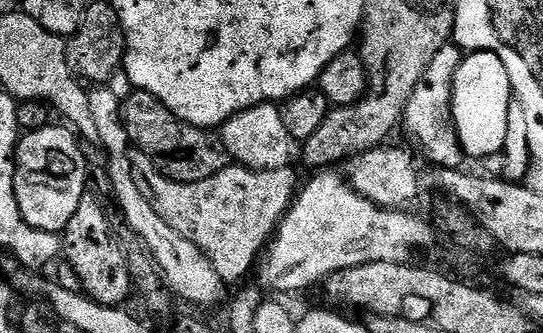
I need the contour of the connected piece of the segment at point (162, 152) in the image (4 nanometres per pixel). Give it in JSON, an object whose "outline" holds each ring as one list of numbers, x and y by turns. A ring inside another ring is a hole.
{"outline":[[133,90,130,93,121,102,121,121,129,135,130,145,136,151,147,154,147,158,151,158,151,162,168,180,190,184,211,178,216,172,224,170,227,166,225,143,216,131,184,124,149,92]]}

